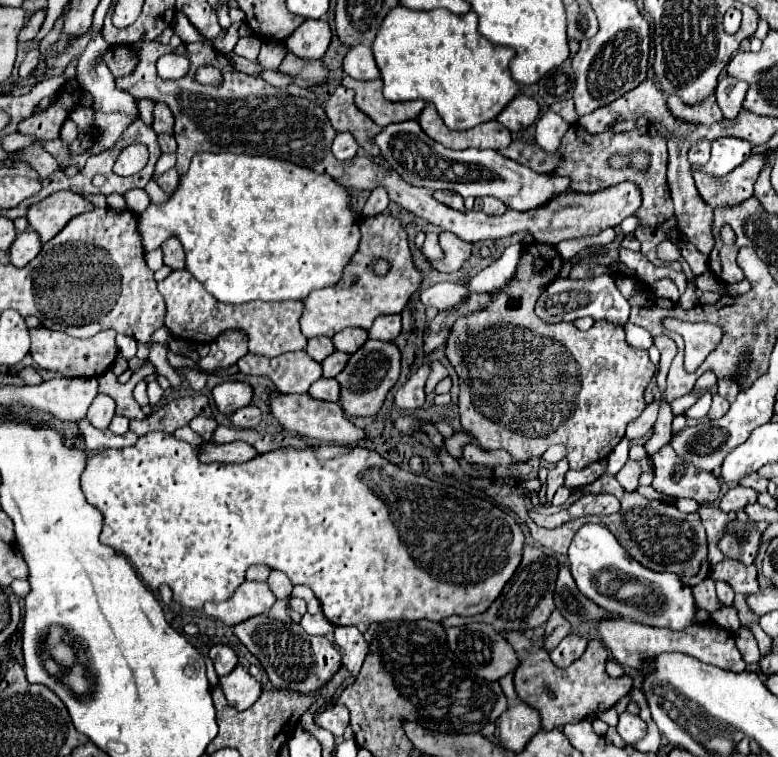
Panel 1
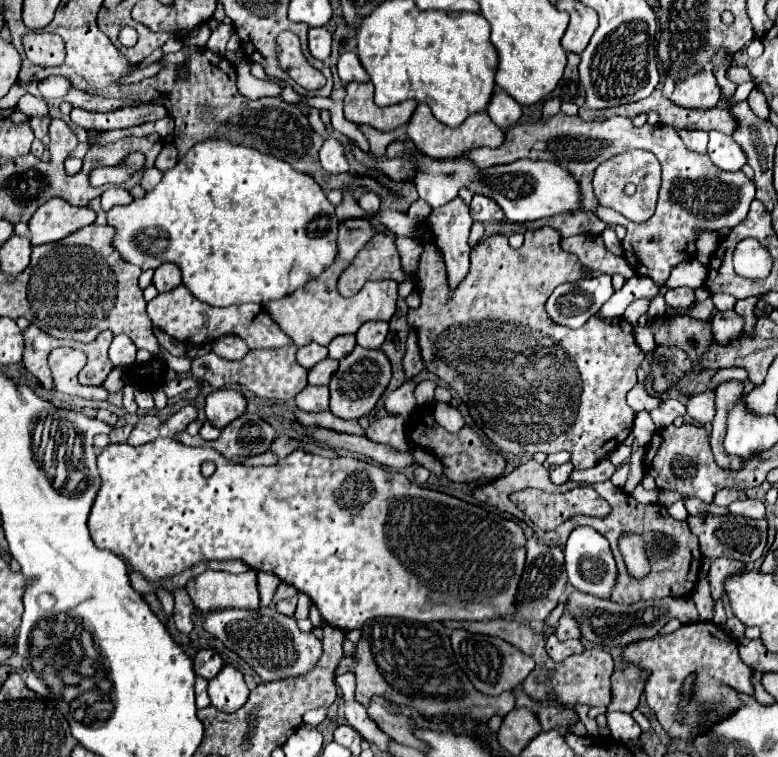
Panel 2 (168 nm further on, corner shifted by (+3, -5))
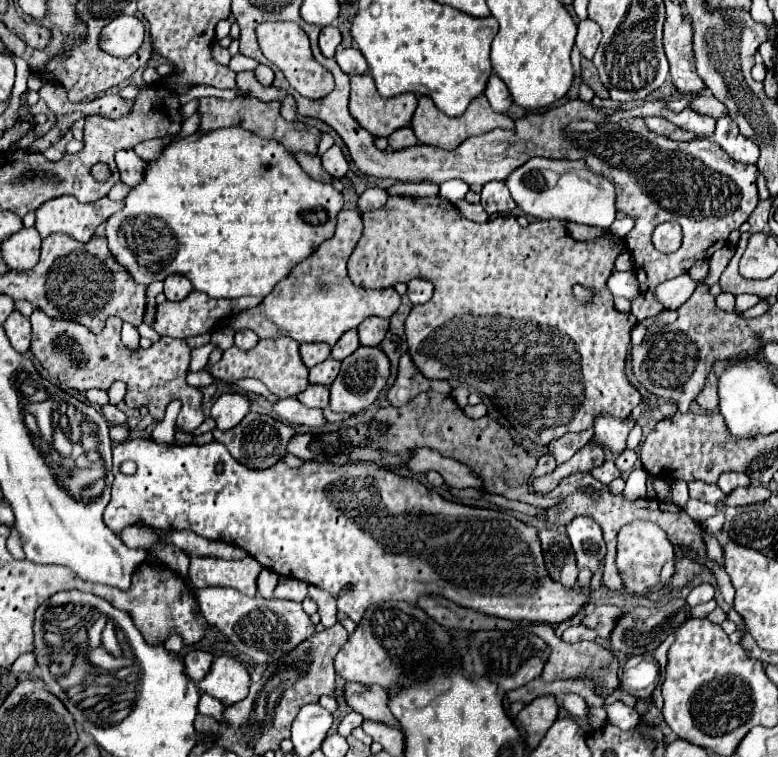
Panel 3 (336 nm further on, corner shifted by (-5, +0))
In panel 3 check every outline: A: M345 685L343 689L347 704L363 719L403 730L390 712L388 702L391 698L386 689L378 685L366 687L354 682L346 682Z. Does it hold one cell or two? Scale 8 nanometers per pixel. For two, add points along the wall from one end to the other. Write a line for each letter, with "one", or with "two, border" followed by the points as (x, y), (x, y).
A: one

